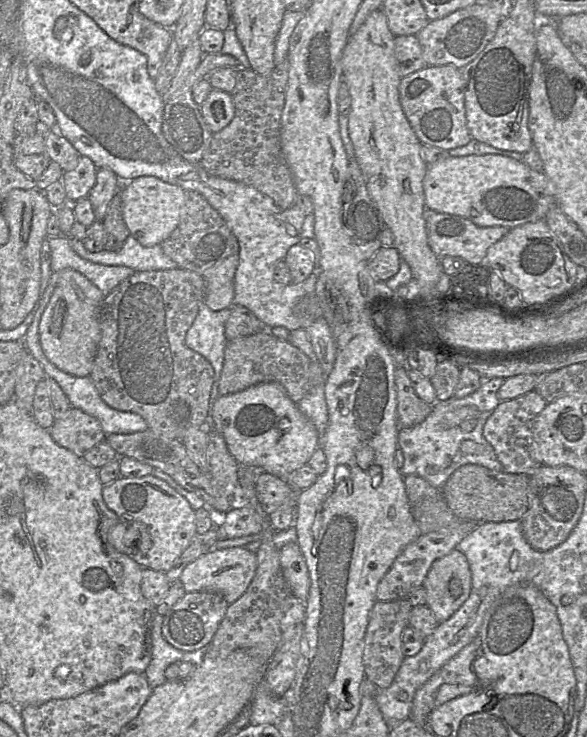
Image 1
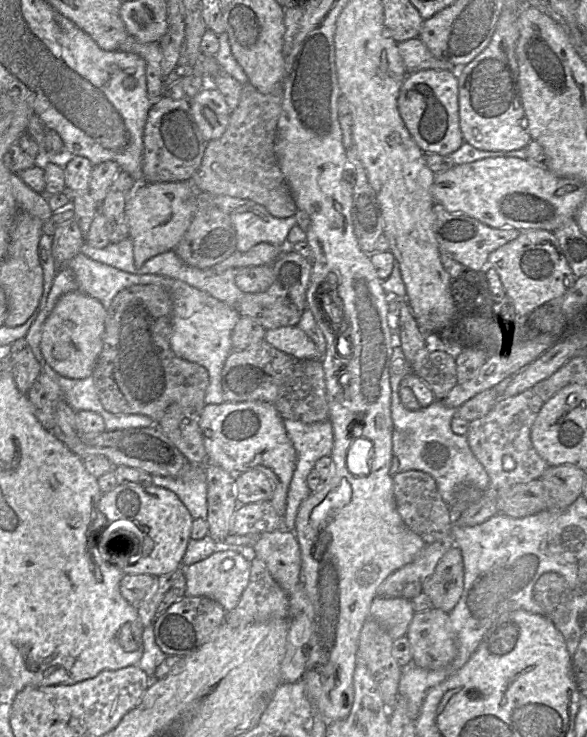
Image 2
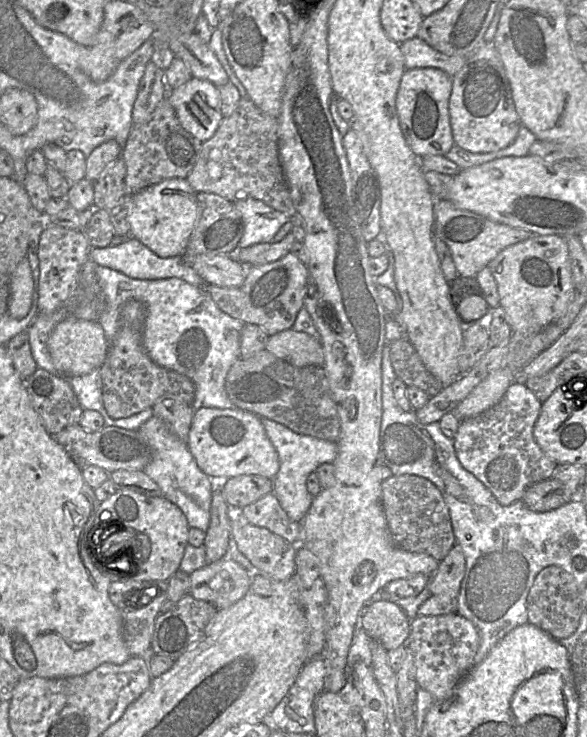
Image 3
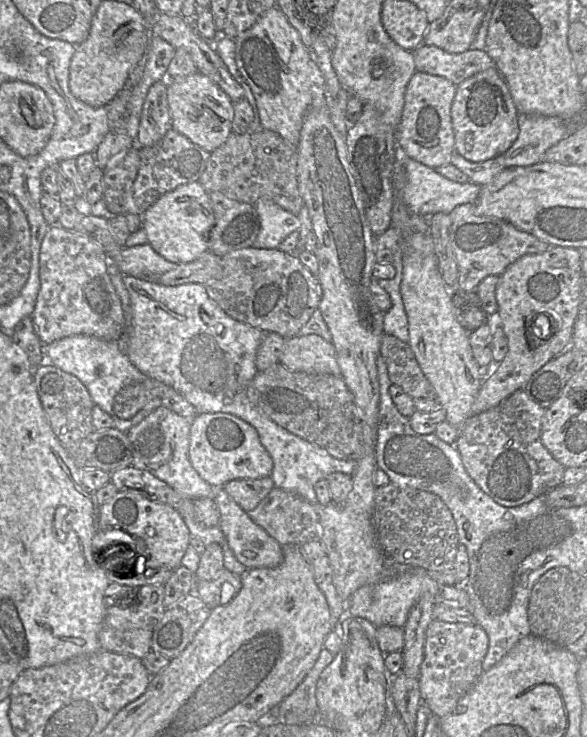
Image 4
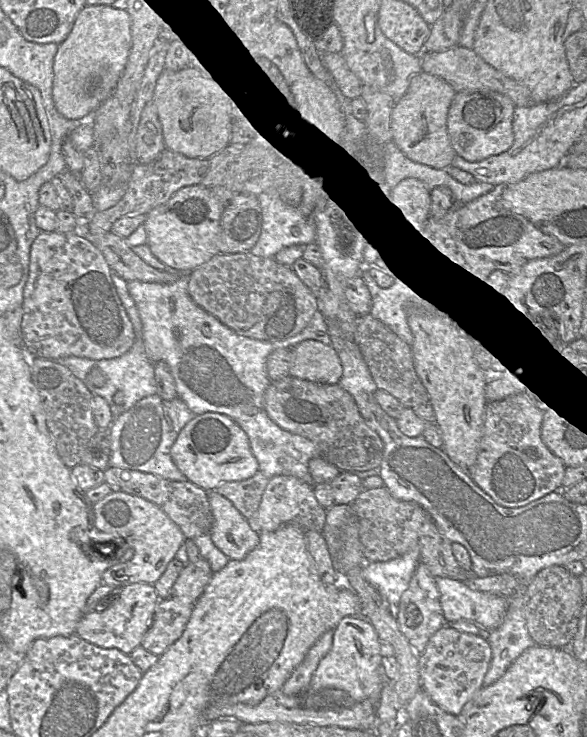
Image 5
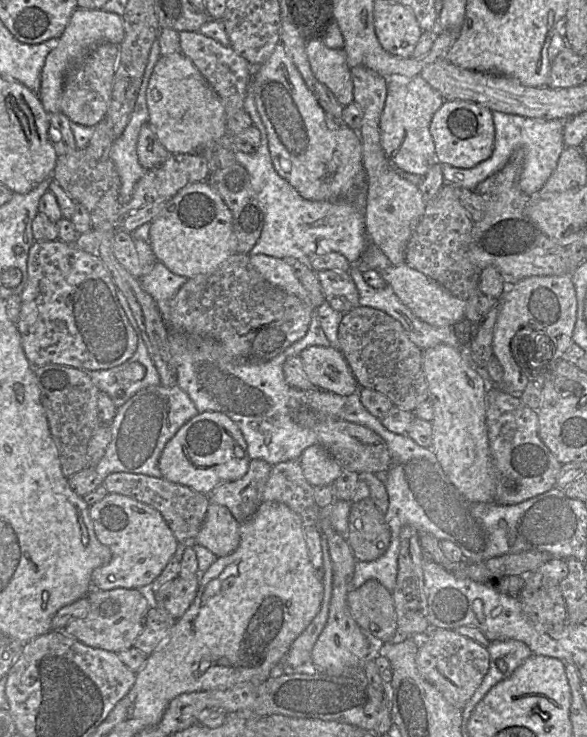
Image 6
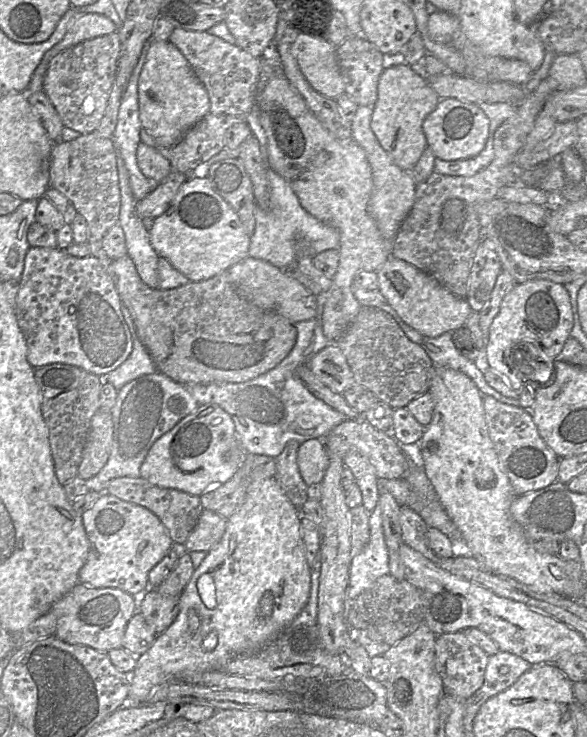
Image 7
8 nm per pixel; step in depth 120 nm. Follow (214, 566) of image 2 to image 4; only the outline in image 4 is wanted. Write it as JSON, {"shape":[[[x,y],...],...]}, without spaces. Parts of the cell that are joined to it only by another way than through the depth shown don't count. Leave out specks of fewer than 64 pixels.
{"shape":[[[223,568],[214,580],[195,579],[194,593],[207,607],[213,609],[228,604],[240,591],[241,586],[240,576]]]}

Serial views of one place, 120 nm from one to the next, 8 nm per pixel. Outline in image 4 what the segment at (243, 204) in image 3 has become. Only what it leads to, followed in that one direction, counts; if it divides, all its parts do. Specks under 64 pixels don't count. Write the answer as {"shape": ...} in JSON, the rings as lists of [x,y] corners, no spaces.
{"shape":[[[260,197],[254,204],[260,229],[252,244],[257,249],[276,249],[292,232],[300,227],[298,215],[294,215],[273,200]]]}

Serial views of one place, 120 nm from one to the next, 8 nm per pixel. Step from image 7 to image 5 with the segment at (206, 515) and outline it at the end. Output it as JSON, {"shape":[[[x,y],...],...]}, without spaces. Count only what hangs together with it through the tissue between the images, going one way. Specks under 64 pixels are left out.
{"shape":[[[215,490],[208,492],[208,500],[213,515],[213,524],[209,535],[214,545],[230,560],[242,560],[259,544],[259,533],[251,528],[248,520],[235,508],[231,501]]]}

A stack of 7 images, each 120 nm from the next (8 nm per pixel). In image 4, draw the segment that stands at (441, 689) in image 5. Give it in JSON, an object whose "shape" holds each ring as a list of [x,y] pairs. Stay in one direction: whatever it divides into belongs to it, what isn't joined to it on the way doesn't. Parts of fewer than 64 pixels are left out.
{"shape":[[[433,620],[426,631],[424,657],[420,666],[419,687],[422,703],[425,703],[438,718],[444,718],[456,708],[458,701],[469,691],[482,674],[482,663],[488,651],[486,632],[477,624],[448,623]]]}

